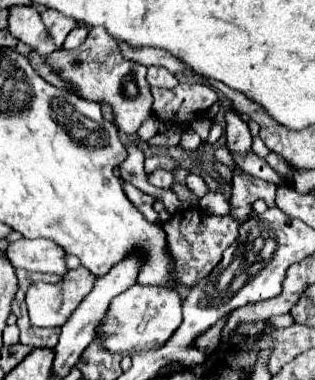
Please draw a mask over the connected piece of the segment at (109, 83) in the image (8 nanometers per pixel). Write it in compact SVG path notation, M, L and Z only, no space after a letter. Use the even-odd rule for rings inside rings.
M92 27L82 47L66 51L60 49L46 59L62 77L78 89L78 97L86 101L106 101L114 109L114 123L126 135L134 135L144 119L152 115L152 95L146 83L146 67L130 63L118 51L118 43L102 27Z

